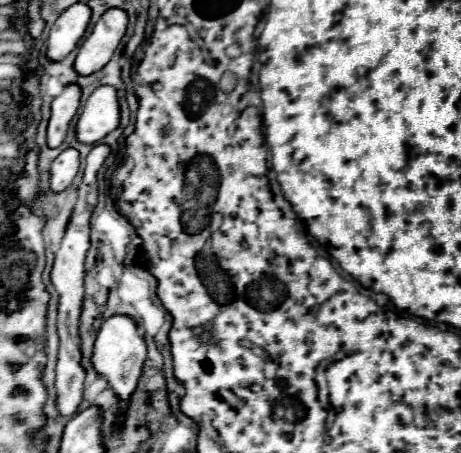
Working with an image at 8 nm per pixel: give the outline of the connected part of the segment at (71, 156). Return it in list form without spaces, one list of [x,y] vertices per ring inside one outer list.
[[[66,148],[64,152],[60,152],[60,156],[52,162],[50,168],[50,188],[54,192],[62,192],[66,190],[74,176],[78,174],[80,168],[80,152],[76,148]]]

